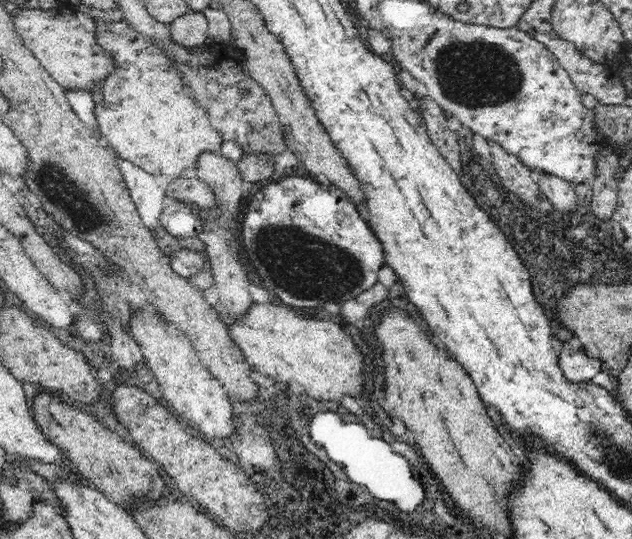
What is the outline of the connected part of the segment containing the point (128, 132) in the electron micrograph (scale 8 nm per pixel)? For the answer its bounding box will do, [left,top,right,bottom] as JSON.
[94,19,222,179]

